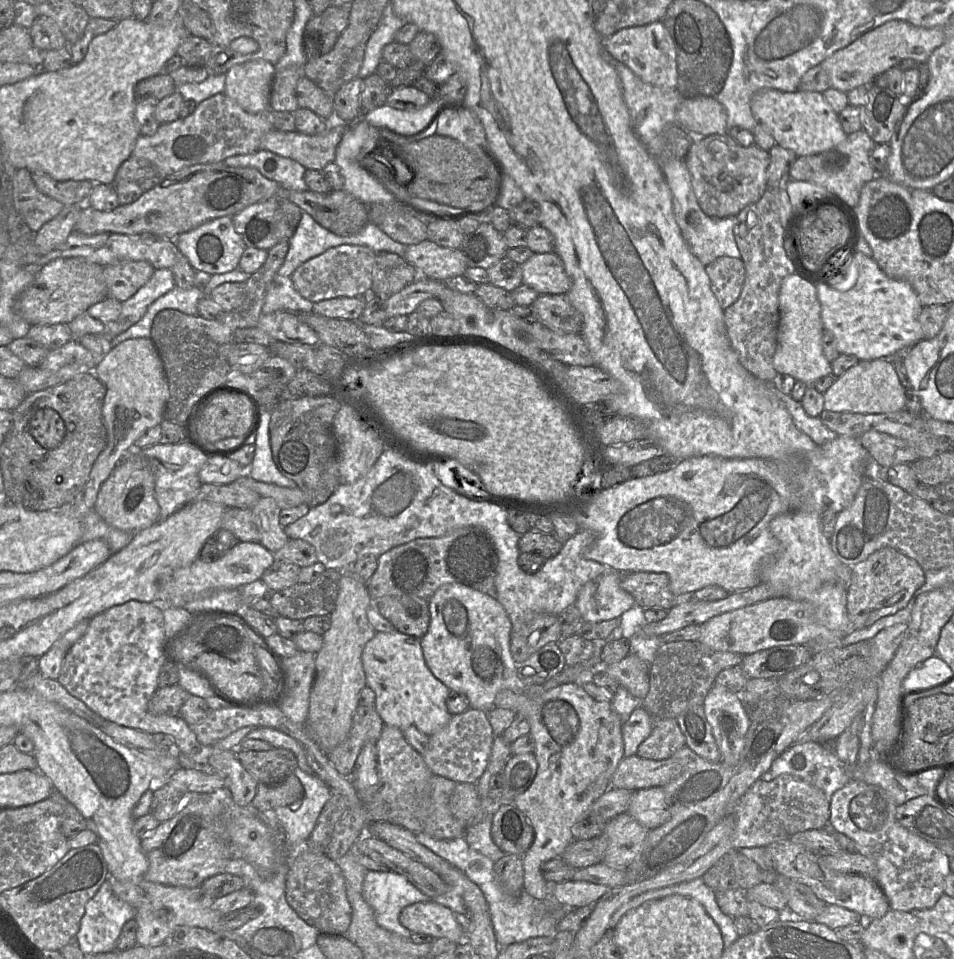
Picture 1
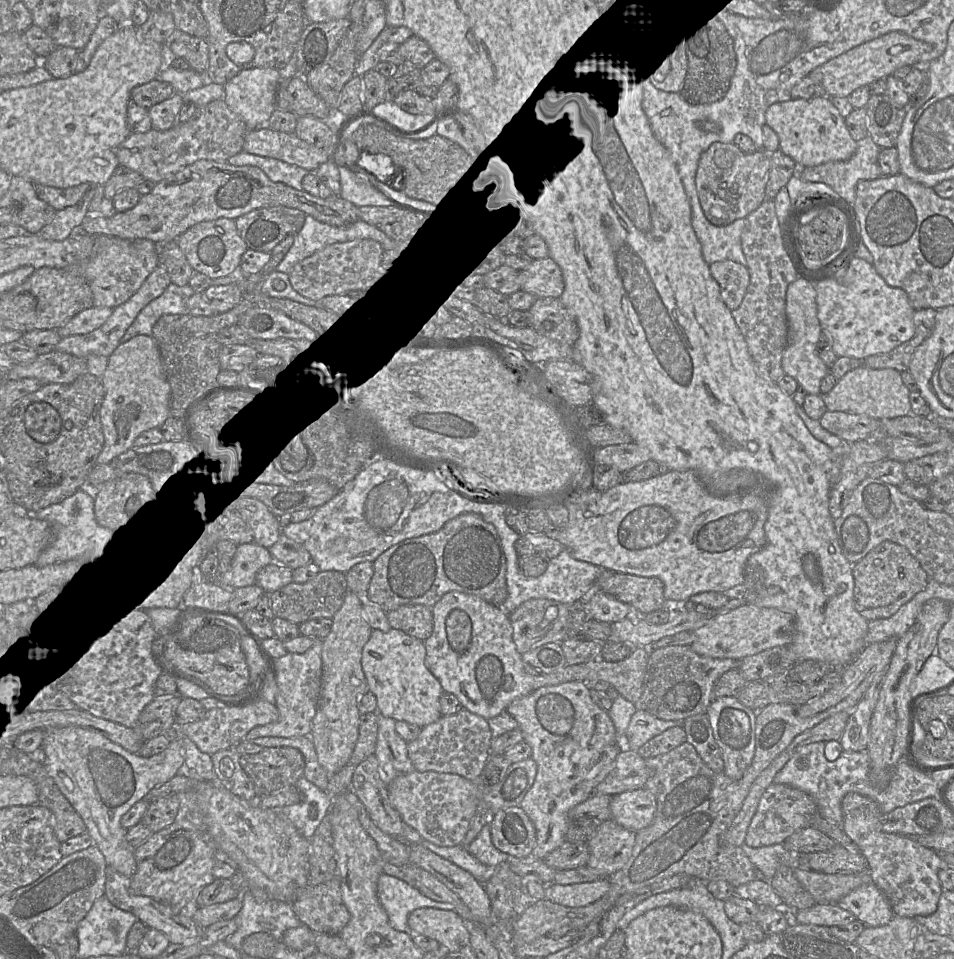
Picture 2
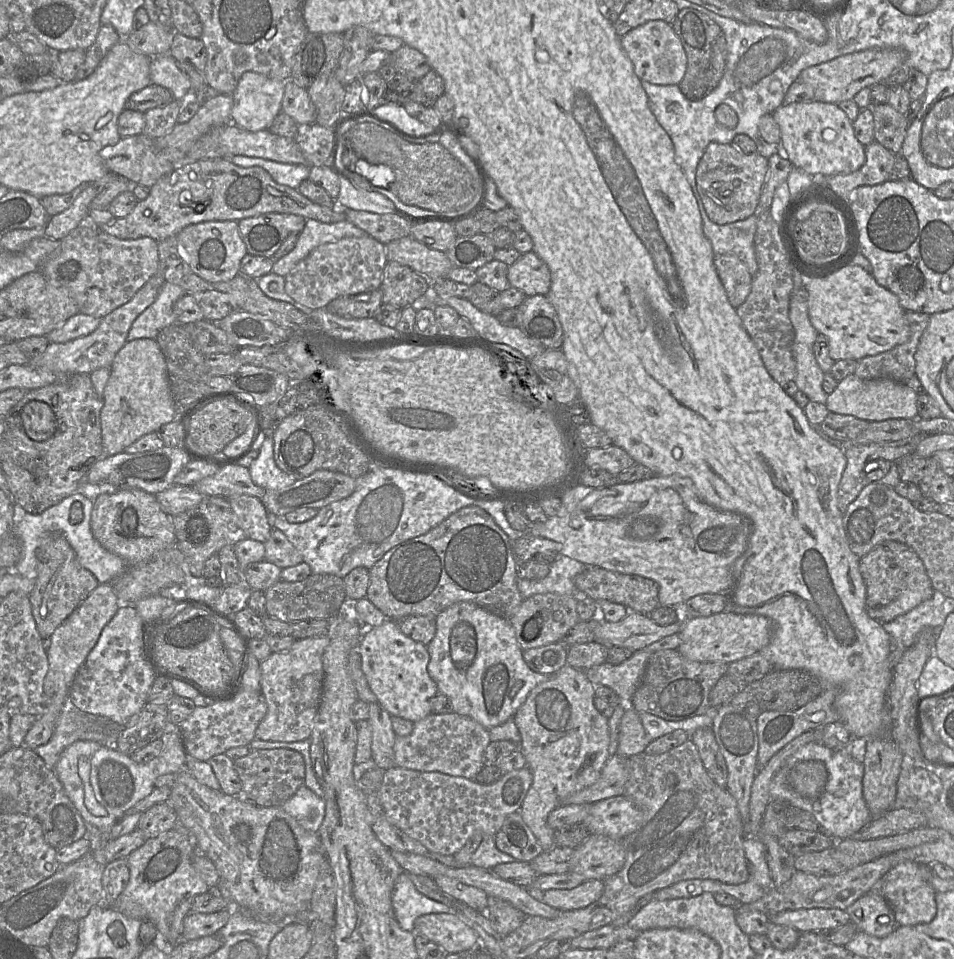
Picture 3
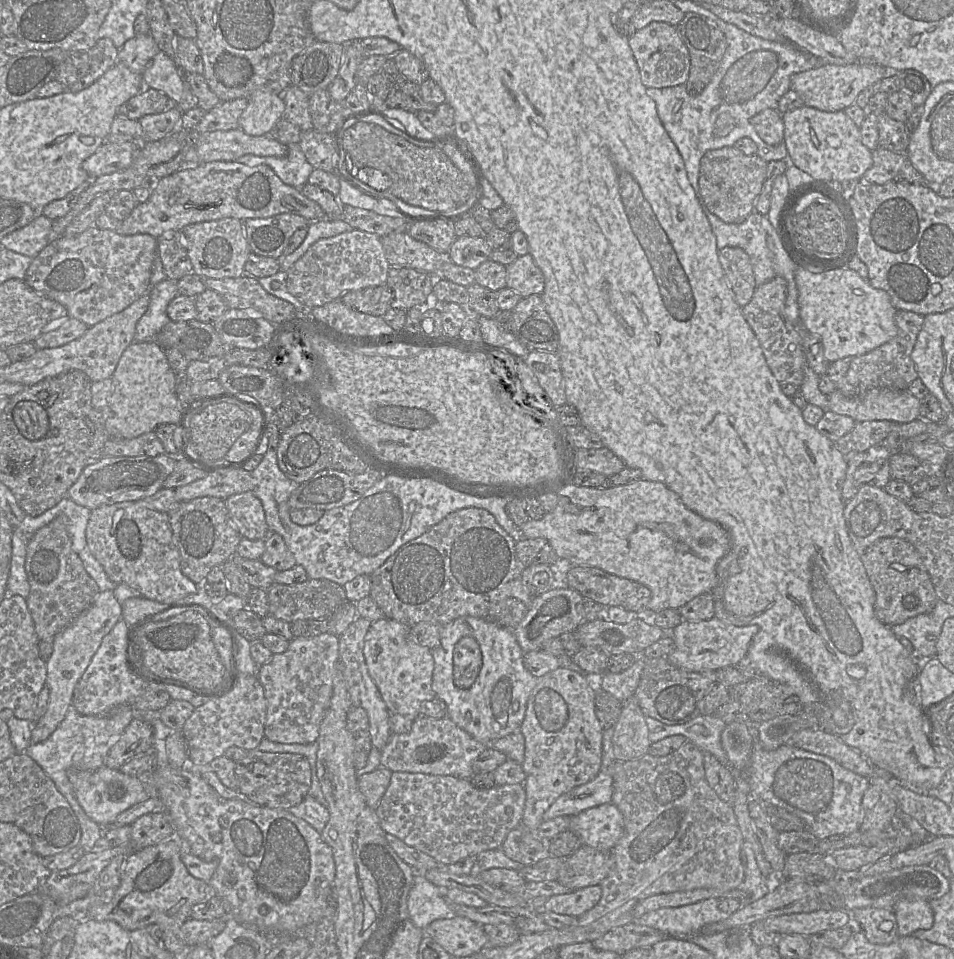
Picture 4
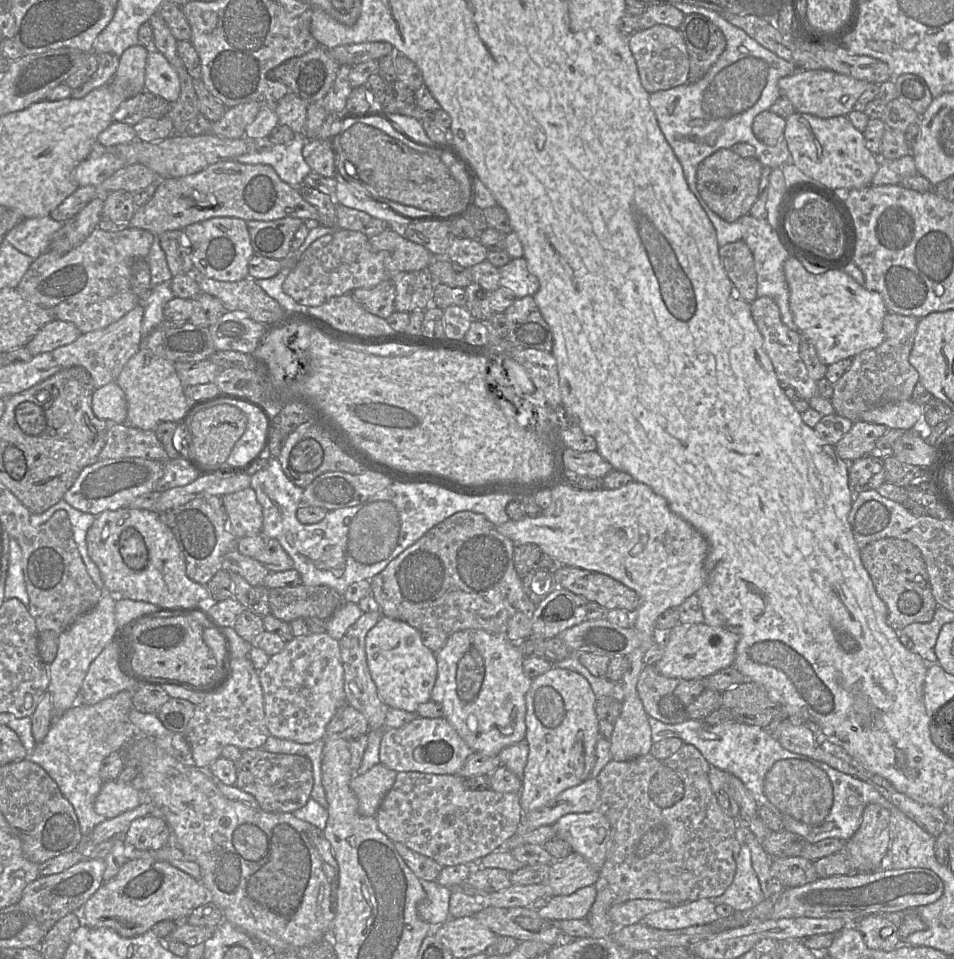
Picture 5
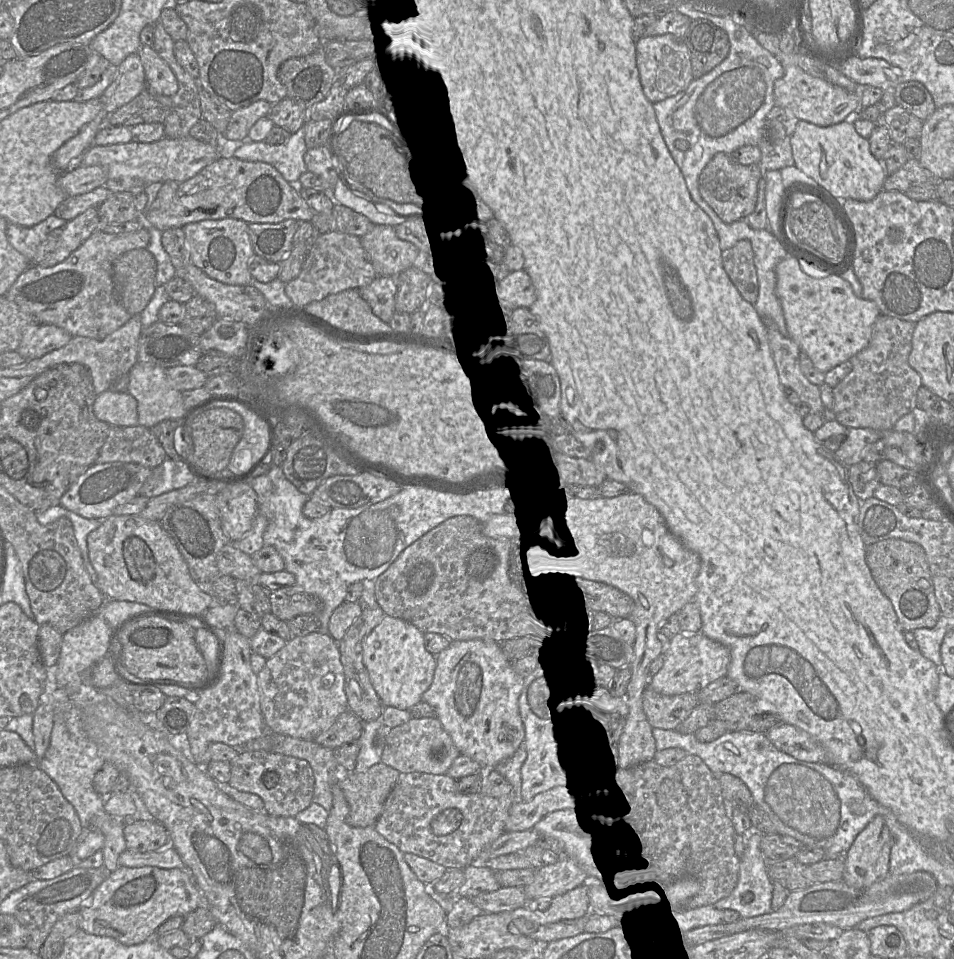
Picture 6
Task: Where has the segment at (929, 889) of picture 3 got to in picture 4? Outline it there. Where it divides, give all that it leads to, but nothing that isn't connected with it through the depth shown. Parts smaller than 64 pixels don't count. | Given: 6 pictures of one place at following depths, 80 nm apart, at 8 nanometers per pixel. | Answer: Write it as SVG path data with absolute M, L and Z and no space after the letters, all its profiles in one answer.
M901 899L894 906L899 936L909 936L920 929L930 929L934 913L930 901Z

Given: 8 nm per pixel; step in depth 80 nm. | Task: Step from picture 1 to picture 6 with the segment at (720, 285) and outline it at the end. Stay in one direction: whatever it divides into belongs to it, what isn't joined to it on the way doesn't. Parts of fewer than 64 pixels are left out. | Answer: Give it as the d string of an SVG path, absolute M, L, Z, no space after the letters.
M740 240L721 252L722 265L741 297L754 304L758 297L758 277L754 253L748 240Z

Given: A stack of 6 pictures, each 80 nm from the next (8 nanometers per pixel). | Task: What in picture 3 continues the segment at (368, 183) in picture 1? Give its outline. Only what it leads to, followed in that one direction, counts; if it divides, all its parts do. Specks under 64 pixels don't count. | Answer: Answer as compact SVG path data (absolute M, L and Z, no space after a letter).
M345 175L339 176L340 191L336 199L342 209L363 210L373 213L392 213L395 204L385 195L355 186Z

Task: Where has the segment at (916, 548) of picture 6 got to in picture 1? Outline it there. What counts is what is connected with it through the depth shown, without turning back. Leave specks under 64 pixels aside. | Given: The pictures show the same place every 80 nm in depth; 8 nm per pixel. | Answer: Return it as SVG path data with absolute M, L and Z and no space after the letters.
M881 548L852 567L847 593L847 613L852 629L862 629L904 608L925 581L925 570L912 558L891 548Z

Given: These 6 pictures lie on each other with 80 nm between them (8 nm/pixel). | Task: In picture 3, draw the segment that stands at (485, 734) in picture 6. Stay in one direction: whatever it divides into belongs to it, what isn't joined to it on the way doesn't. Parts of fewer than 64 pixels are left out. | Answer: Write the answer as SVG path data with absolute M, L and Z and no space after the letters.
M459 602L451 605L436 616L436 633L432 641L426 646L429 653L428 672L438 688L438 693L444 694L452 703L453 712L467 716L481 724L488 731L514 717L519 707L525 702L529 693L549 676L532 671L523 658L523 650L516 639L515 629L509 619L494 614L470 602Z

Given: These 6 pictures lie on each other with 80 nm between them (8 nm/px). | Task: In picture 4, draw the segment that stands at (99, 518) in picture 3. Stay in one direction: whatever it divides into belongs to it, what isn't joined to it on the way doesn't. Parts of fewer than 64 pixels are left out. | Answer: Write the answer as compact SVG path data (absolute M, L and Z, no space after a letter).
M127 501L101 505L92 510L86 528L88 547L115 584L127 585L136 595L164 604L179 604L180 599L197 592L198 585L186 577L180 567L180 553L169 523L168 515L150 509L142 501Z

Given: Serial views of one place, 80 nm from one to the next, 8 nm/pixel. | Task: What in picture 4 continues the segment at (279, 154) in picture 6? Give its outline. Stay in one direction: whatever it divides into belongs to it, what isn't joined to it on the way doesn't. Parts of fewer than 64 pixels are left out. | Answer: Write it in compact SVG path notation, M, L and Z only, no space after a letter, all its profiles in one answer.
M289 144L287 146L288 152L282 157L247 154L236 158L234 162L250 167L267 165L282 182L299 189L308 182L308 178L314 168L307 161L299 144Z

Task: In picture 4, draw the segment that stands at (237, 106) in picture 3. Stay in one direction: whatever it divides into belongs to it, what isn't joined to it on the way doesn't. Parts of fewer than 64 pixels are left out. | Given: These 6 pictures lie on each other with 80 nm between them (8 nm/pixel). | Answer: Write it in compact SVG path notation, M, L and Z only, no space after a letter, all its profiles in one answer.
M255 91L247 99L248 105L239 118L239 129L251 136L268 135L284 116L283 96L270 91Z

